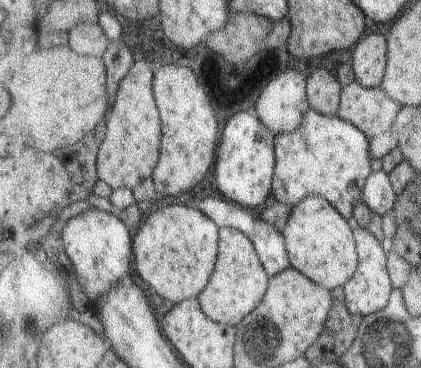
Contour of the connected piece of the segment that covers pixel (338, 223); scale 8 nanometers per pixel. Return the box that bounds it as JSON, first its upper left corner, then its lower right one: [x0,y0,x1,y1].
[284,195,362,291]

